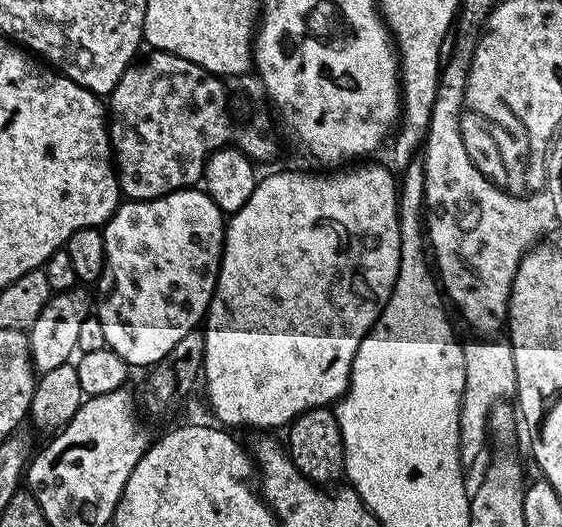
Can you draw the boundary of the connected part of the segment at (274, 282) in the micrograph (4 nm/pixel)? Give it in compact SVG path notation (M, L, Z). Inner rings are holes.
M359 162L354 166L344 167L342 170L331 170L328 176L310 176L307 172L275 172L272 176L267 176L256 183L255 188L249 194L249 202L245 202L245 206L241 206L241 210L230 213L229 219L225 224L223 234L223 257L219 260L219 277L215 283L215 293L211 299L211 304L207 308L205 317L205 327L203 328L205 338L205 356L201 373L202 383L207 383L207 400L211 403L211 412L216 416L220 425L226 426L228 429L235 428L279 428L296 420L301 413L308 412L310 408L321 408L331 406L342 397L347 390L347 384L351 381L351 367L353 366L353 358L357 354L357 346L361 346L363 339L369 334L369 330L377 322L379 315L385 310L385 306L389 302L389 298L395 289L397 282L397 270L401 266L401 246L405 242L405 236L399 229L399 206L401 206L400 189L397 187L397 176L394 171L386 163L383 164L367 164L371 162Z

